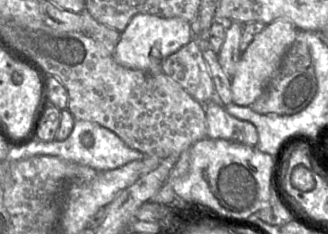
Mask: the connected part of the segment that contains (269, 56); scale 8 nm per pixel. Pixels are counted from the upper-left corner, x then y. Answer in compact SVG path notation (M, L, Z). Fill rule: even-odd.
M285 18L277 19L255 36L253 41L242 53L236 70L231 77L232 102L238 106L251 106L264 92L278 71L282 60L295 41L298 29Z

